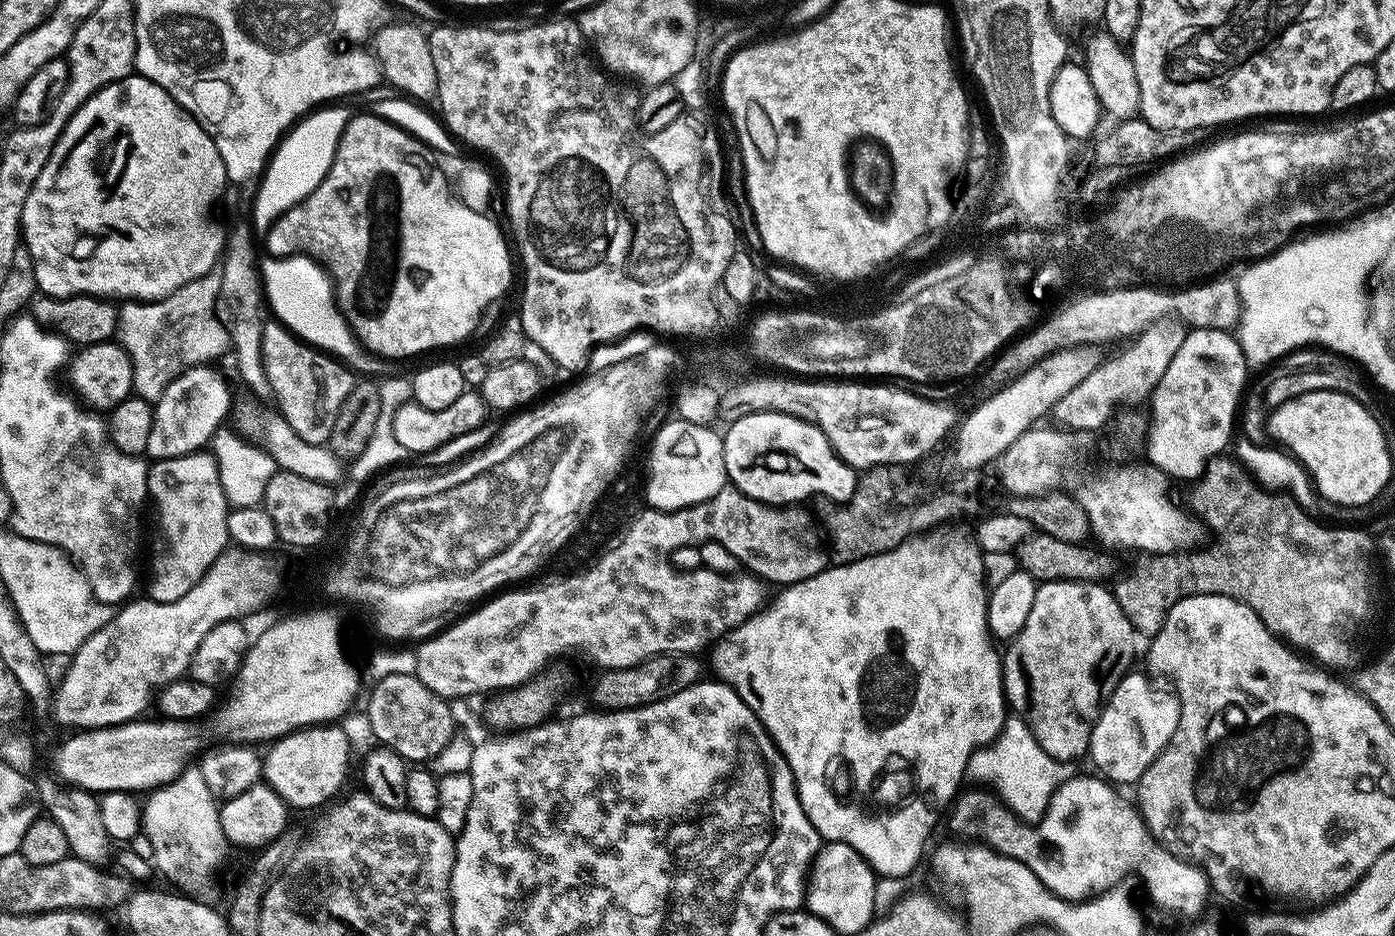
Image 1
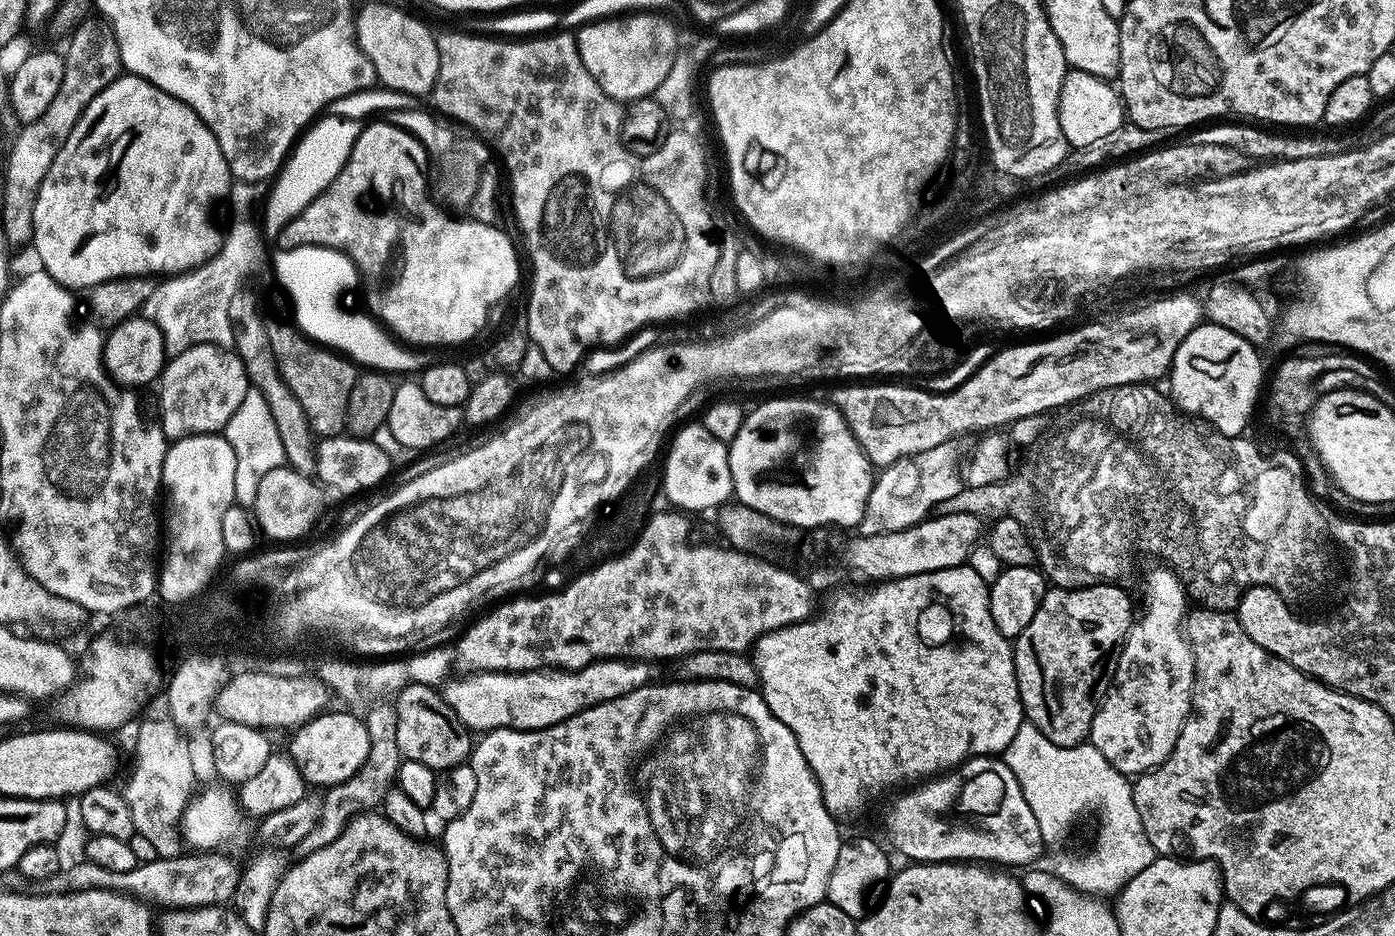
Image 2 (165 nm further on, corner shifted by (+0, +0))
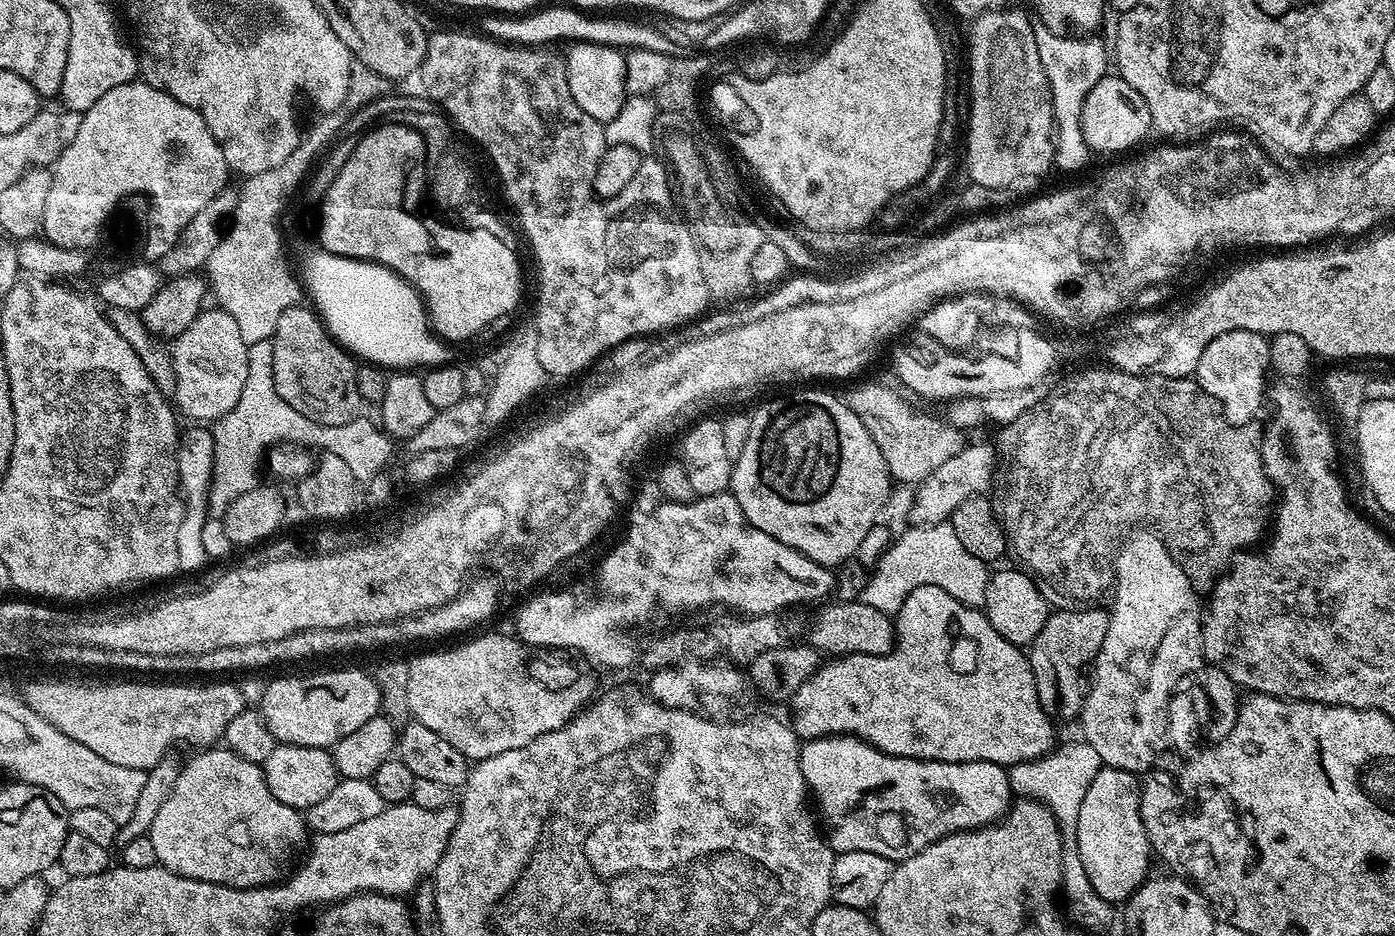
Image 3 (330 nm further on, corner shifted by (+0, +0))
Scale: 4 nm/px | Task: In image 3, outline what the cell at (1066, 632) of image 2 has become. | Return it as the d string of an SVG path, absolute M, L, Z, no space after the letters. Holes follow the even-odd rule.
M1069 607L1067 610L1053 611L1038 638L1031 642L1030 659L1038 702L1053 721L1075 721L1084 709L1090 687L1090 669L1096 663L1108 629L1109 613L1094 607Z

